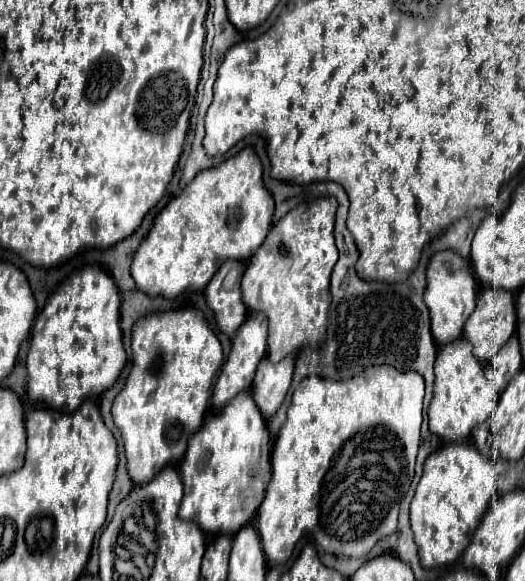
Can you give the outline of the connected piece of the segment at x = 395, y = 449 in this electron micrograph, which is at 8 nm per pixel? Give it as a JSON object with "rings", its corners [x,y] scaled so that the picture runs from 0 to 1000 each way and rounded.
{"rings":[[[722,628],[722,632],[703,632],[699,639],[661,652],[661,656],[634,656],[634,652],[611,652],[611,649],[585,649],[577,652],[554,683],[554,697],[547,704],[547,725],[539,728],[531,752],[524,759],[524,773],[516,783],[516,800],[520,800],[520,821],[509,838],[509,852],[501,859],[501,869],[493,873],[490,883],[490,914],[497,924],[501,948],[509,952],[512,972],[539,972],[550,966],[558,955],[558,945],[566,931],[577,921],[596,921],[604,938],[619,952],[634,955],[653,955],[653,959],[691,959],[703,952],[703,945],[730,924],[741,924],[756,914],[756,883],[760,883],[760,866],[768,862],[790,814],[790,787],[798,773],[798,738],[806,725],[806,680],[810,680],[810,652],[790,642],[790,639],[756,639],[745,628]]]}

